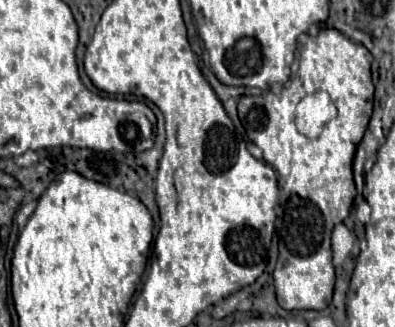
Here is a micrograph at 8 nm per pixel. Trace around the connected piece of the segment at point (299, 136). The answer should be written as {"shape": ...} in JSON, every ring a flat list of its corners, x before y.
{"shape":[[322,28,320,34,310,38,304,44,304,48,300,50,300,68,298,68,300,80,310,78,314,88,320,88,320,90,316,90,314,94,308,94,308,96,304,96,306,92,242,96,238,102,240,120,246,128,248,138,258,148,262,148,264,160,278,172,276,178,280,176,279,182,282,183,282,187,278,184,276,206,282,205,284,208,284,226,286,228,282,228,282,232,280,232,280,244,278,244,280,256,278,256,278,264,274,270,274,286,276,286,278,304,284,310,324,310,332,302,334,264,332,264,330,234,332,234,334,224,340,224,346,220,357,195,350,164,354,160,356,146,362,140,364,130,370,122,370,114,372,114,374,84,370,78,370,62,372,62,372,54,362,44,354,44,344,34,340,34,336,28]]}

